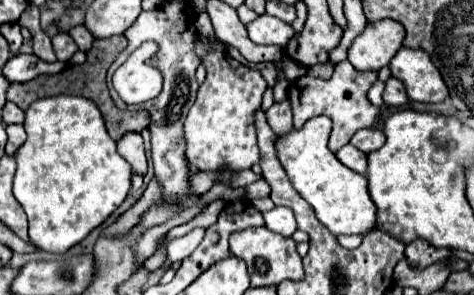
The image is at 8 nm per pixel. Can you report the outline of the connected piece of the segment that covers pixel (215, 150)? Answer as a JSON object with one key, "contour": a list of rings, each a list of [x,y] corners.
{"contour":[[[199,35],[197,53],[207,67],[207,79],[199,87],[197,101],[189,109],[185,119],[185,157],[195,169],[217,169],[227,165],[231,171],[251,169],[259,163],[257,131],[255,131],[255,111],[261,107],[263,93],[267,89],[265,79],[259,71],[247,69],[239,61],[231,59],[225,49],[211,49],[207,37]]]}

